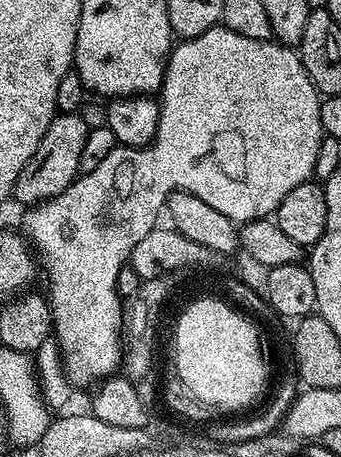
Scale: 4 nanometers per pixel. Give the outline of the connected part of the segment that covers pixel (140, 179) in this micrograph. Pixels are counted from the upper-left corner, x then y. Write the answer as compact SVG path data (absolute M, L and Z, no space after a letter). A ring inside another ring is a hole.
M220 24L215 26L209 32L201 32L201 36L196 38L184 38L172 49L168 60L167 60L167 71L163 77L163 85L161 87L161 101L159 102L159 127L155 133L155 139L151 141L147 146L121 146L116 145L113 152L109 152L109 156L105 156L105 160L101 160L101 164L97 164L97 168L93 168L93 172L88 174L80 173L79 177L76 178L75 183L69 188L65 188L65 192L61 192L56 198L51 198L47 202L40 202L38 206L30 207L26 211L27 215L23 218L23 227L21 227L22 233L25 235L32 251L37 255L38 265L47 273L47 290L45 289L46 297L49 299L51 304L51 315L55 321L53 327L53 338L54 341L59 344L59 354L63 358L63 371L67 374L67 380L71 383L72 387L79 388L79 386L88 386L88 388L94 387L96 384L103 381L105 378L112 377L120 369L121 359L123 356L123 351L125 349L125 302L121 297L119 299L119 273L122 272L123 266L128 265L133 248L137 248L137 244L141 244L141 240L145 240L145 236L149 236L149 232L156 229L157 223L155 222L164 213L165 207L167 205L167 197L170 194L174 194L176 190L184 190L186 194L192 194L197 196L197 200L205 200L205 204L209 204L209 208L213 208L217 212L221 212L221 216L225 216L236 224L251 223L259 219L266 219L268 216L274 215L275 209L281 204L281 200L285 200L285 196L289 196L289 192L293 192L293 188L297 188L297 184L305 184L306 182L312 181L315 165L317 164L317 148L321 148L323 139L325 137L323 129L321 128L321 108L319 107L321 101L321 95L318 90L315 89L315 85L309 80L309 76L305 72L303 67L303 61L299 59L298 53L292 47L282 45L274 40L269 42L262 42L261 40L249 40L249 36L241 36L237 32L227 29L226 26Z

